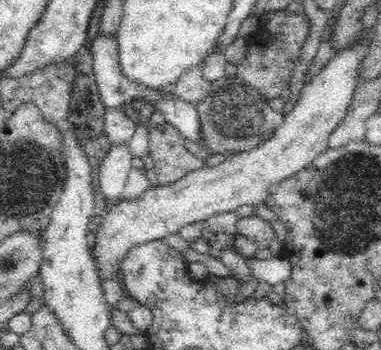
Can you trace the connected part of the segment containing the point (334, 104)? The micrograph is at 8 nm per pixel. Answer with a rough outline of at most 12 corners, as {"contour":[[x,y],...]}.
{"contour":[[363,47],[332,57],[255,149],[204,164],[95,229],[101,280],[132,244],[255,207],[327,149]]}

